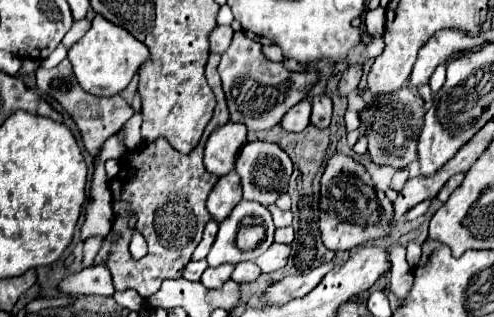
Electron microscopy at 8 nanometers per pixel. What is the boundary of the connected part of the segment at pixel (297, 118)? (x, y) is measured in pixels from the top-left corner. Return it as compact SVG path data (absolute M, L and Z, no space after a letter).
M303 100L297 106L293 106L287 116L281 118L281 126L289 132L301 132L307 128L309 124L309 116L311 116L311 102Z

